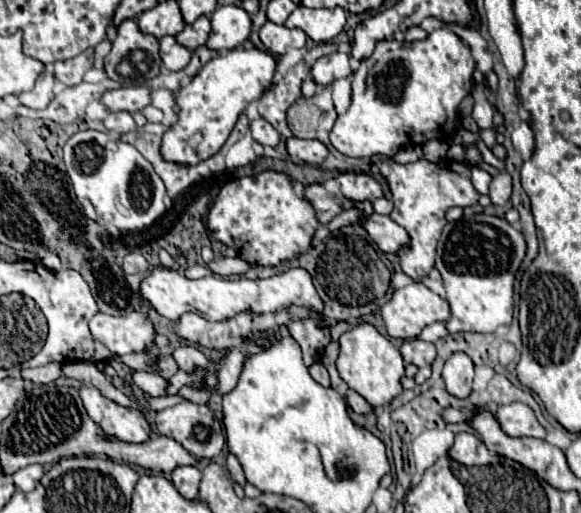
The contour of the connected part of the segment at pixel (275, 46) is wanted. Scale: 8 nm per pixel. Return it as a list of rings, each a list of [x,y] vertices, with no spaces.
[[[266,21],[260,29],[260,39],[268,51],[274,55],[286,53],[290,47],[304,47],[306,45],[306,33],[302,29],[288,29],[286,25],[276,25],[272,21]]]

